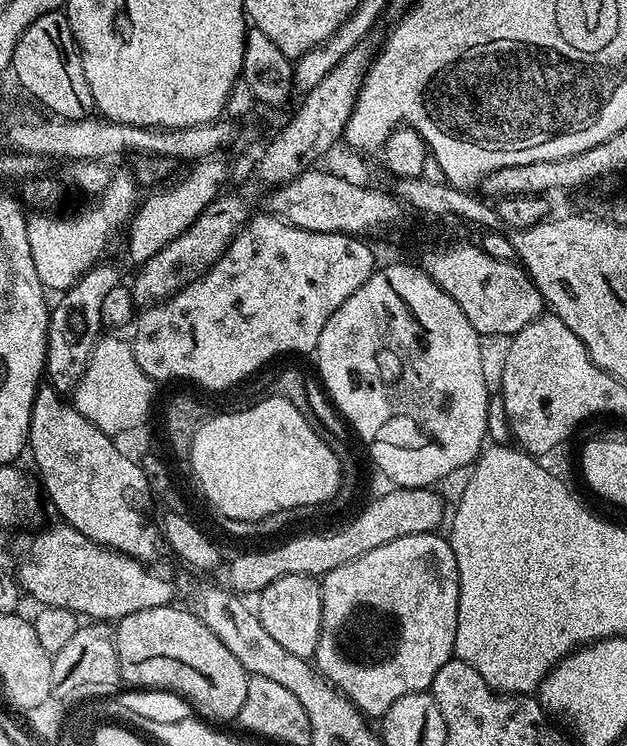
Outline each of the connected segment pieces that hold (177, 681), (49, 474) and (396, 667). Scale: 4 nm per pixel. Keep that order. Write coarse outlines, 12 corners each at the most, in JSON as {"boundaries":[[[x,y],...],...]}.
{"boundaries":[[[195,611],[126,614],[120,680],[235,721],[250,674]],[[41,383],[27,447],[59,519],[152,562],[143,467]],[[436,532],[319,581],[315,667],[379,718],[453,659]]]}

